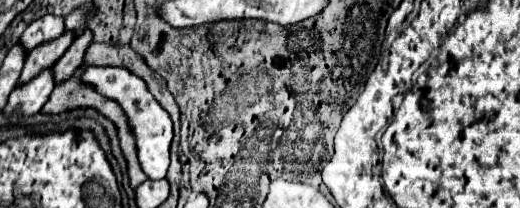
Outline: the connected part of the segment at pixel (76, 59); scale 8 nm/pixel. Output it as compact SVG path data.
M85 29L81 37L77 37L69 51L65 51L65 55L57 61L55 65L55 83L61 83L63 79L71 77L73 71L83 63L83 57L85 57L85 51L87 47L93 43L93 31L91 29Z

